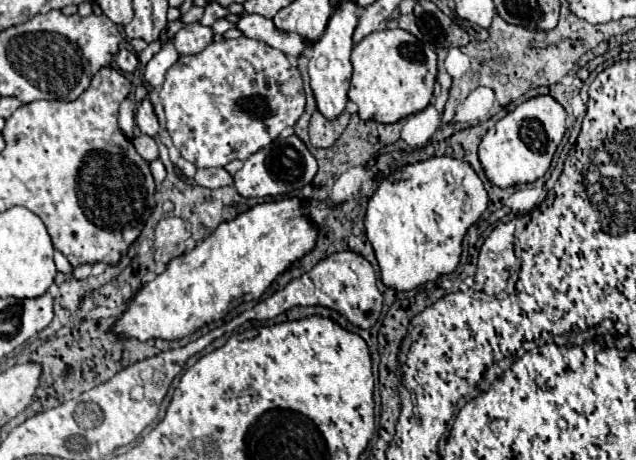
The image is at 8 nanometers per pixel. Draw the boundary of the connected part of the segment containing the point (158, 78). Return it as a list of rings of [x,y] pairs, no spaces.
[[[169,39],[159,53],[155,53],[151,57],[151,61],[147,63],[145,67],[145,79],[147,83],[151,83],[153,87],[161,87],[163,85],[163,77],[165,77],[165,71],[179,59],[179,53],[173,45],[173,39]]]

